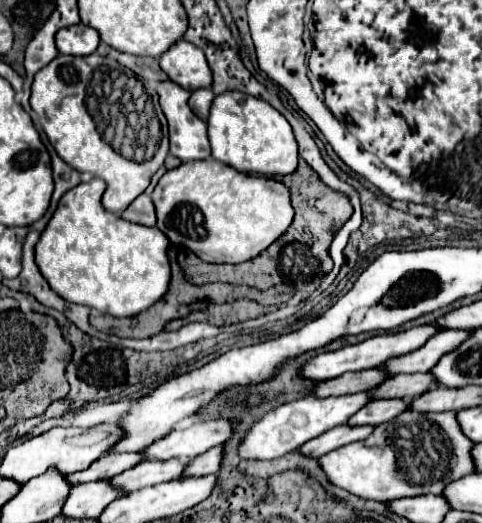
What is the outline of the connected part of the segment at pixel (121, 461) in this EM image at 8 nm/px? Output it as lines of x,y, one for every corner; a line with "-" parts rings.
111,452
111,454
105,454
105,456
97,458
87,470
75,472
69,478
71,478
73,484
113,478
115,474
121,474
123,470
129,470
129,468
137,466
143,460
145,460
143,452

